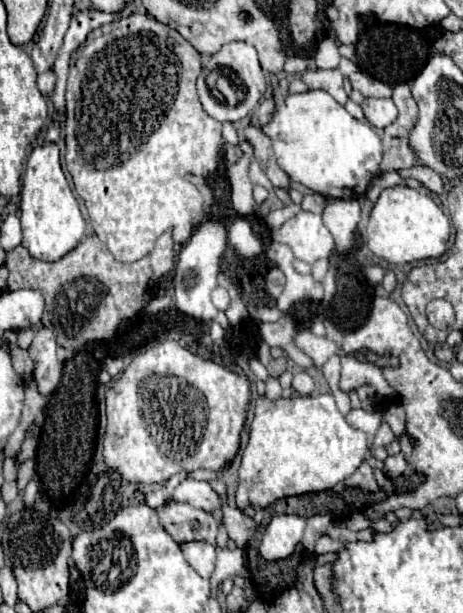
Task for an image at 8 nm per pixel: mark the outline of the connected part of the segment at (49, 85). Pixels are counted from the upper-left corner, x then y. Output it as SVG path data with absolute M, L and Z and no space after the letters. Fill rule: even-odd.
M55 72L39 74L39 76L37 76L37 84L39 84L39 90L41 90L45 96L51 96L53 90L55 90Z

